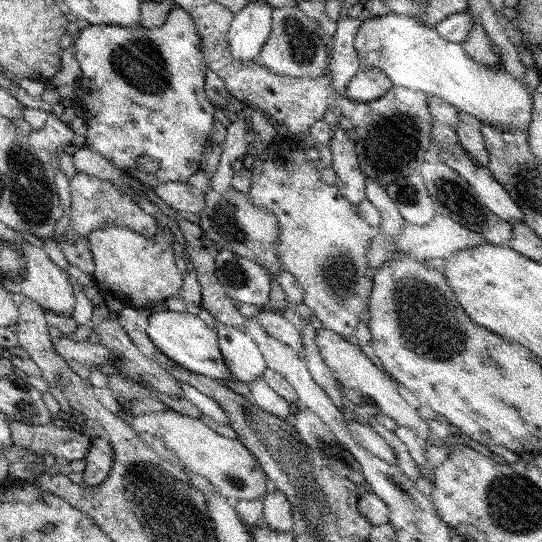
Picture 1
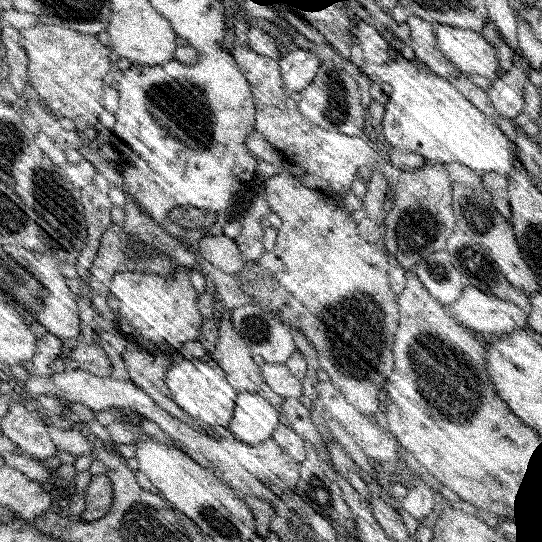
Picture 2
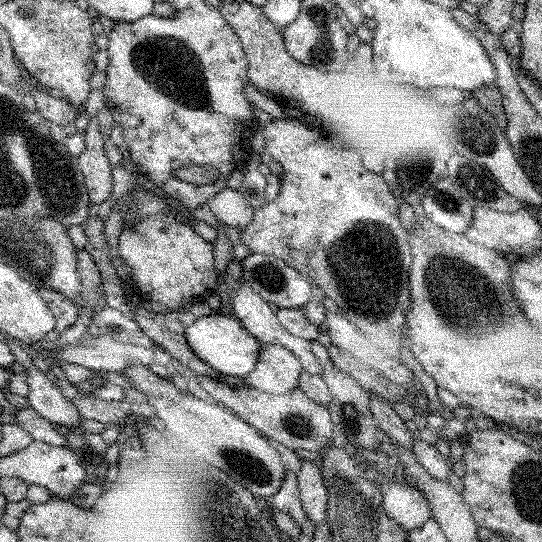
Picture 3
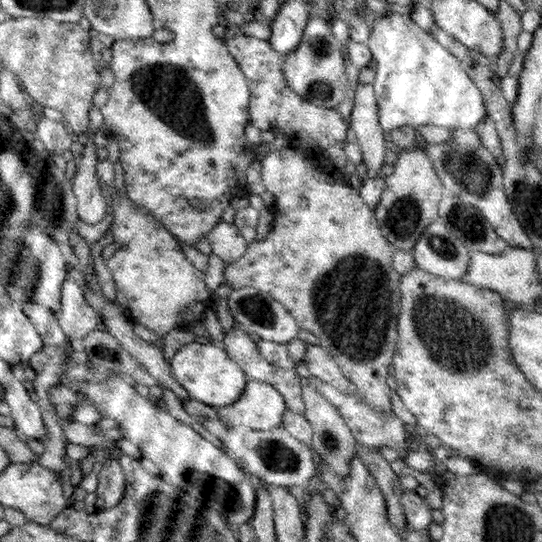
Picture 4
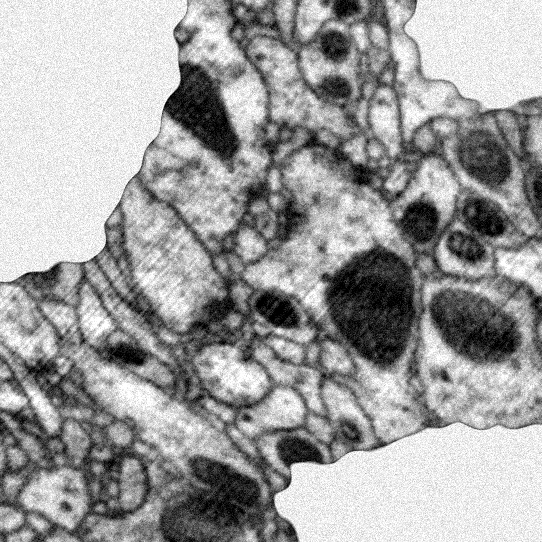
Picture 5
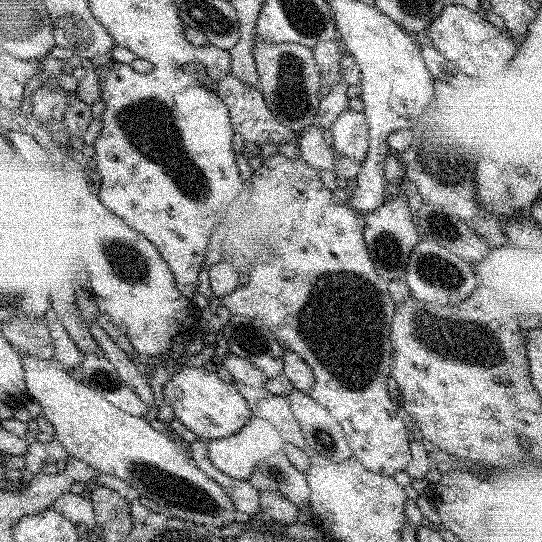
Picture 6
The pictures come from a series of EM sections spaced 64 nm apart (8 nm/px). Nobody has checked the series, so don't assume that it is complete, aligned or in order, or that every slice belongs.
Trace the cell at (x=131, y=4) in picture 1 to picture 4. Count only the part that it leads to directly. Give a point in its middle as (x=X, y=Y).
(x=112, y=7)

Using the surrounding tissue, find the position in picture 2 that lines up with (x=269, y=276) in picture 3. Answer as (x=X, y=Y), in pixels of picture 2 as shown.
(x=255, y=330)

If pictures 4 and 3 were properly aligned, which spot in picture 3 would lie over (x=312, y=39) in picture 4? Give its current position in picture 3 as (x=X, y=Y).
(x=309, y=5)

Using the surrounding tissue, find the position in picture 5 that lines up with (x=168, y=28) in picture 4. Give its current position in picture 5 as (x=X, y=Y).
(x=185, y=28)

